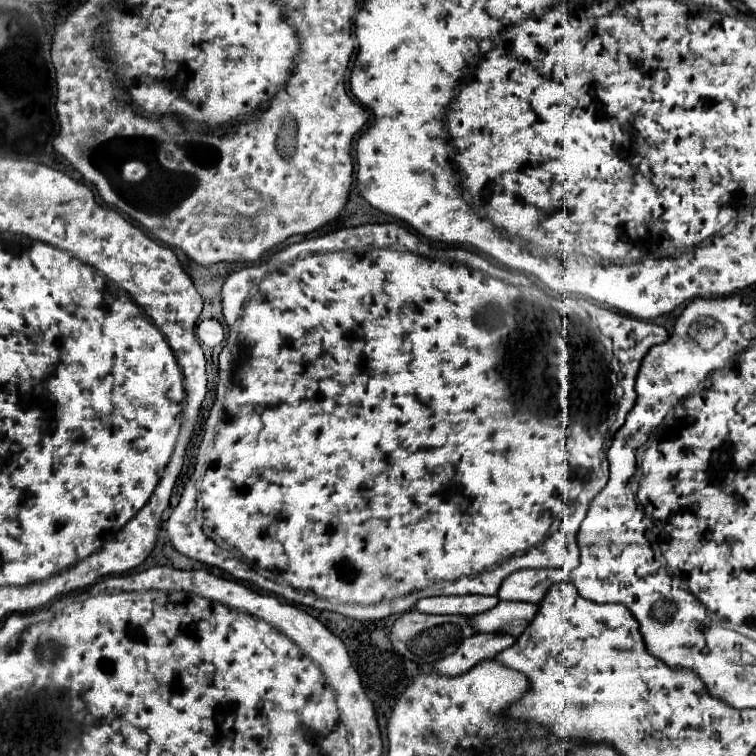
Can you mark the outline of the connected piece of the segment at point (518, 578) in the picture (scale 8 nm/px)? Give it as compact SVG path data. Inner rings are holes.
M520 569L502 581L498 597L502 601L540 603L548 589L560 581L568 581L568 573L562 569Z

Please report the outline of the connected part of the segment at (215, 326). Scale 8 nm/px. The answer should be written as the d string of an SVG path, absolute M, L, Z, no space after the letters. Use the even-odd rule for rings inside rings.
M206 319L206 321L200 321L200 323L198 323L196 335L198 335L198 339L200 339L204 345L216 347L216 345L224 339L224 329L222 329L222 325L220 325L216 319Z

